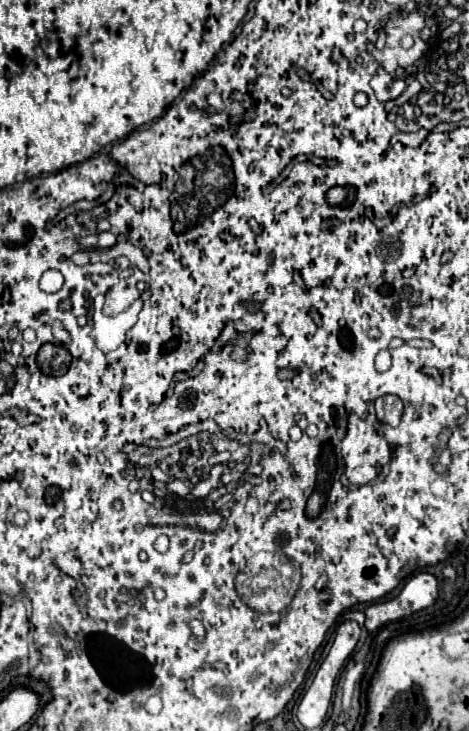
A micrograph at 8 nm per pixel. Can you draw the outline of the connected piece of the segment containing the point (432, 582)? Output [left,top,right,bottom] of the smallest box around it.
[364,572,438,632]

